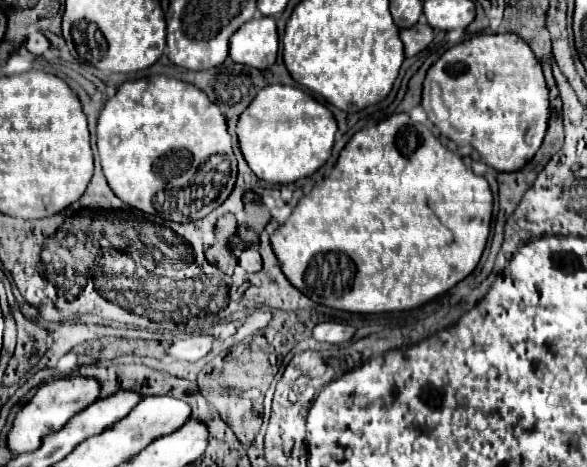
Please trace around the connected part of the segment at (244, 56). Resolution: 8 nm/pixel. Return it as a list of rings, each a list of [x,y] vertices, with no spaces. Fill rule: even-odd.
[[[260,17],[244,23],[232,37],[228,55],[232,61],[266,69],[278,55],[278,33],[272,17]]]

